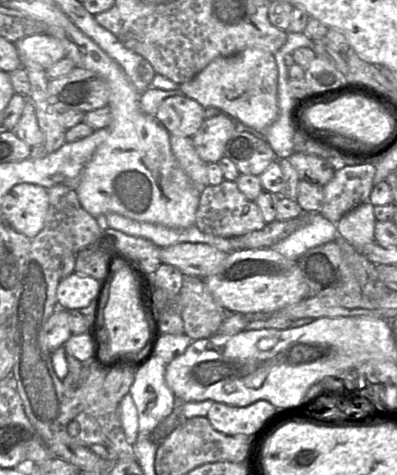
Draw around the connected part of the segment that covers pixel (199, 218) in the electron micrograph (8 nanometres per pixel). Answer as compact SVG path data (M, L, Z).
M224 179L219 185L208 185L202 190L195 218L195 226L201 232L222 238L238 238L262 230L267 224L255 201L250 201L240 192L236 182Z

